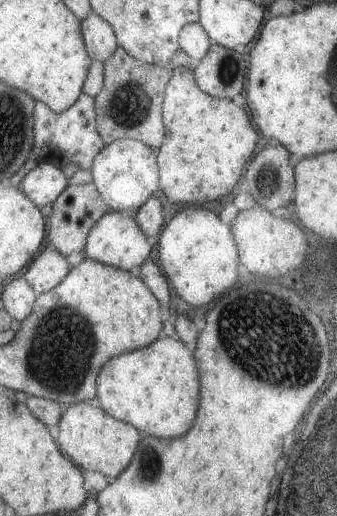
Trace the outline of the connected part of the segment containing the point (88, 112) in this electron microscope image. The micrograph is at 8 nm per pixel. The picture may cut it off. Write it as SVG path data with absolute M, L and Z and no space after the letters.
M88 93L80 95L78 102L64 112L54 112L46 103L39 102L35 108L35 155L66 168L74 164L82 170L92 170L94 159L106 146L97 128L96 98Z

